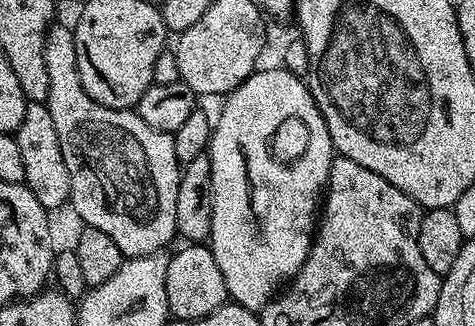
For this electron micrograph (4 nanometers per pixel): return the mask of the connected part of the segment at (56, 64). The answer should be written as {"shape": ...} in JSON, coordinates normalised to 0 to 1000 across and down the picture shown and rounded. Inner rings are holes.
{"shape":[[[118,74],[103,89],[97,110],[97,221],[105,230],[105,282],[101,285],[97,322],[105,344],[105,359],[114,368],[114,396],[122,405],[122,442],[131,454],[131,491],[139,491],[139,528],[147,528],[147,644],[154,644],[177,678],[175,690],[179,696],[196,693],[206,699],[206,712],[223,712],[223,724],[232,724],[232,736],[240,736],[240,748],[248,748],[248,761],[263,791],[288,791],[291,785],[316,785],[318,779],[339,776],[347,764],[343,755],[360,730],[368,733],[373,727],[366,626],[375,613],[375,564],[379,561],[383,503],[366,466],[364,414],[341,405],[333,393],[316,393],[316,380],[307,380],[307,368],[299,368],[295,353],[278,337],[223,331],[189,298],[173,270],[173,245],[164,233],[164,209],[160,206],[160,107],[145,83],[141,92],[139,83]]]}

